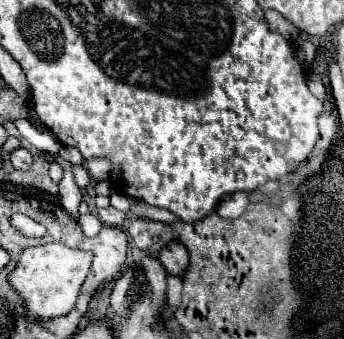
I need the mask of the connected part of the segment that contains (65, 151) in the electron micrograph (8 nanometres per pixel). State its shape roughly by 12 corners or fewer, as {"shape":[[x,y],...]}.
{"shape":[[63,145],[59,155],[71,165],[83,163],[75,147]]}

